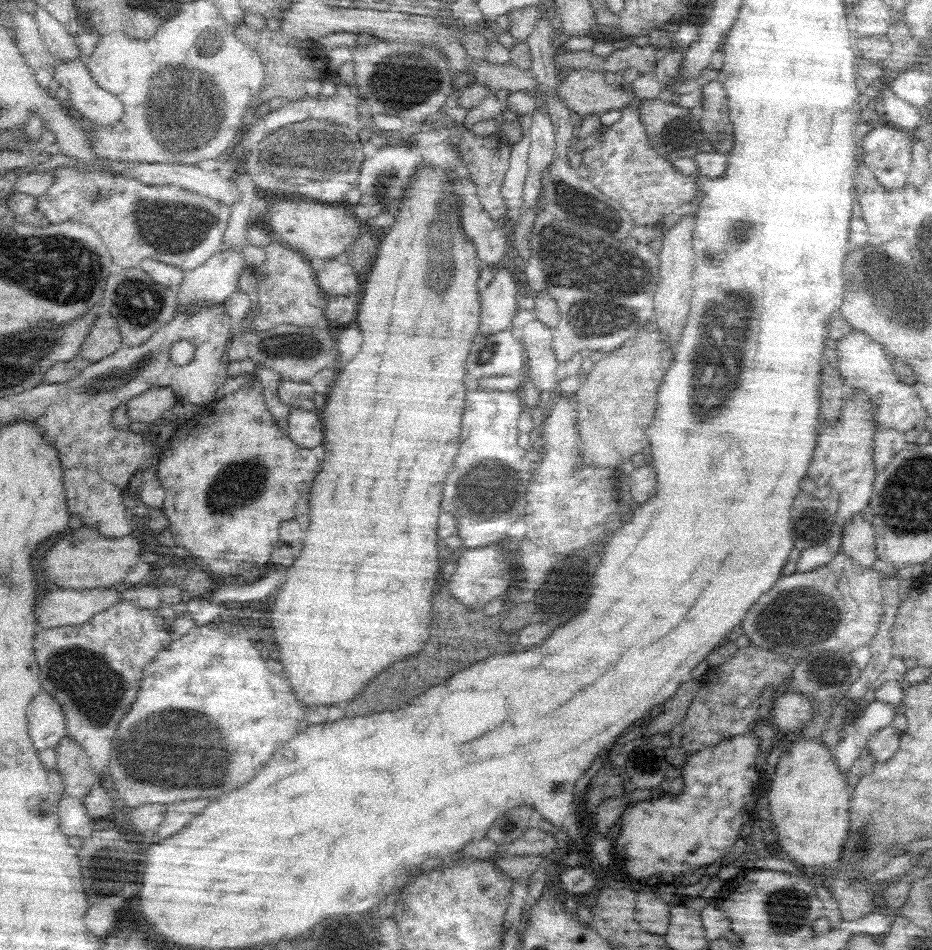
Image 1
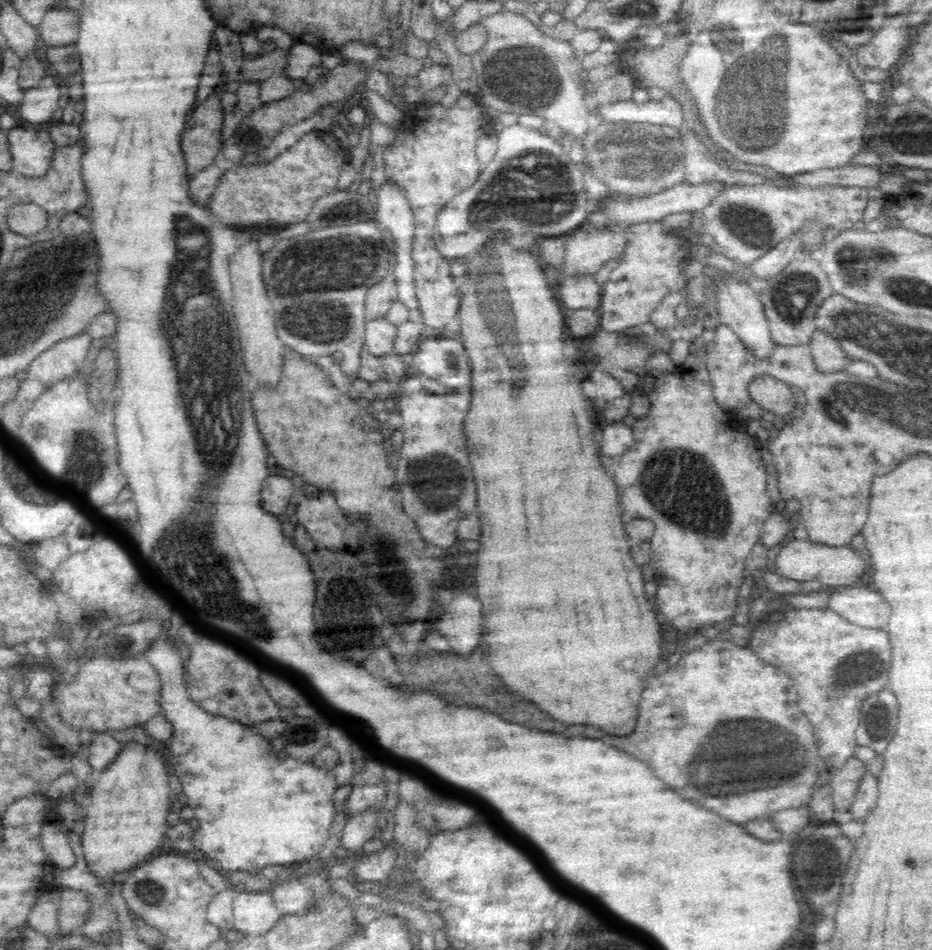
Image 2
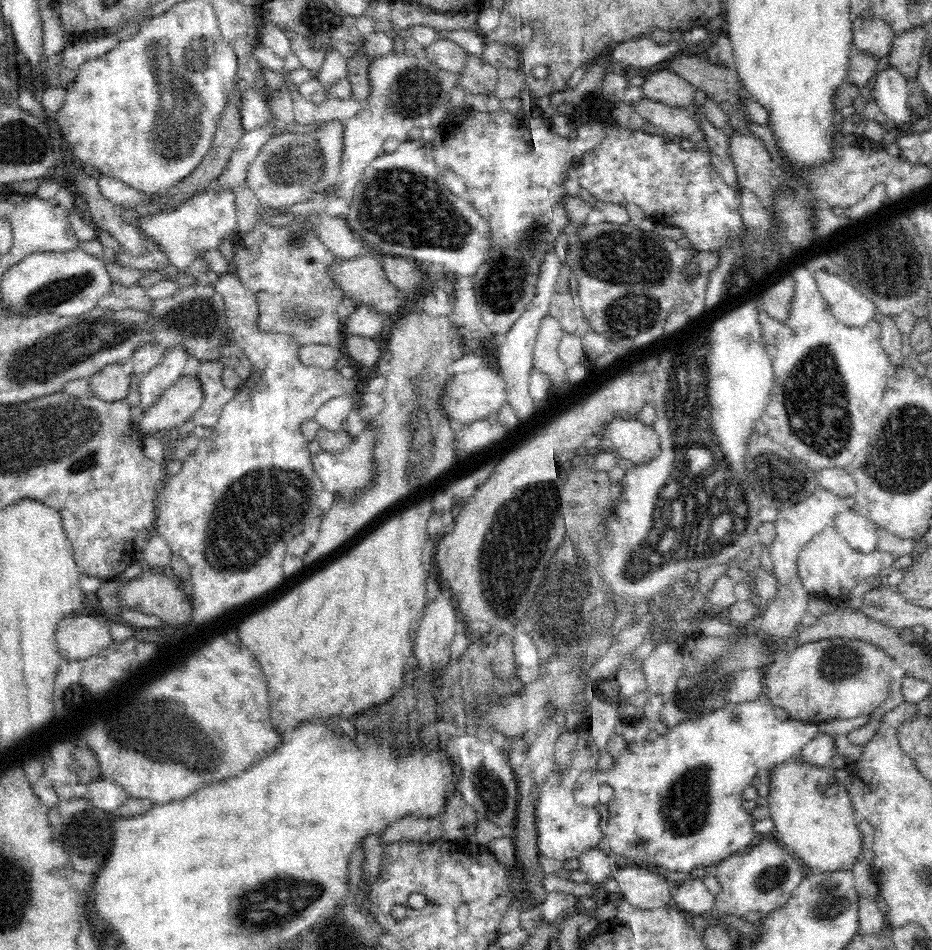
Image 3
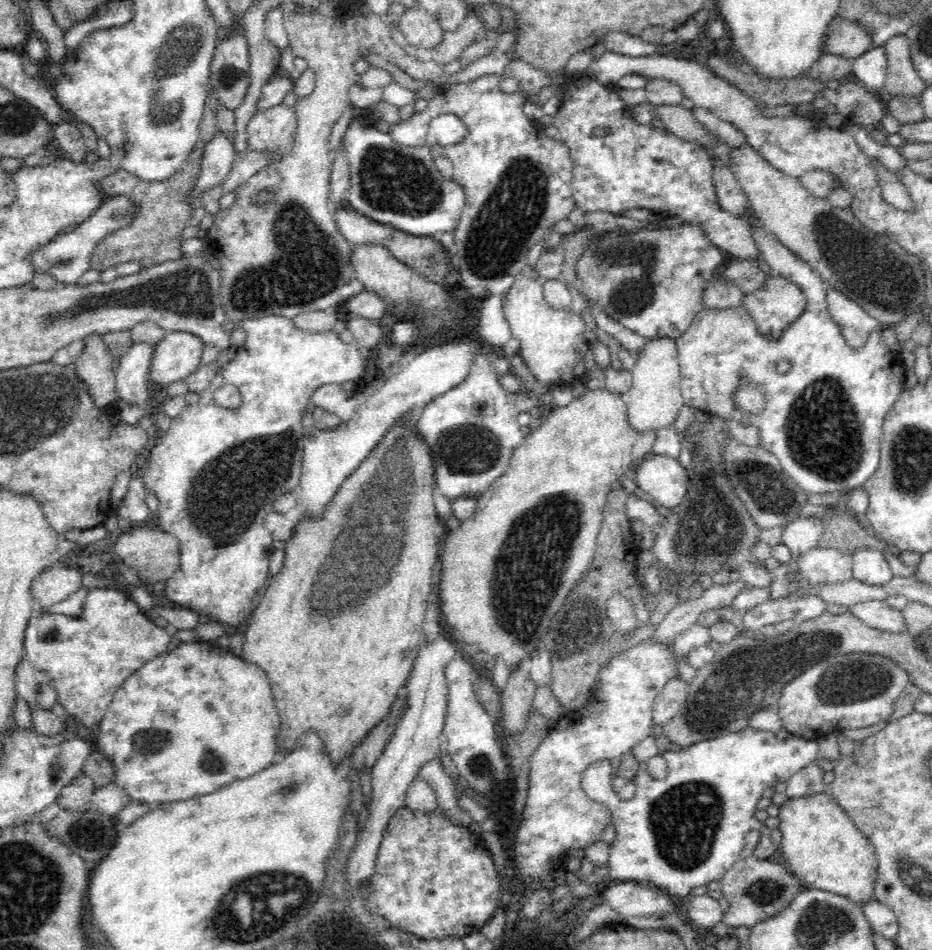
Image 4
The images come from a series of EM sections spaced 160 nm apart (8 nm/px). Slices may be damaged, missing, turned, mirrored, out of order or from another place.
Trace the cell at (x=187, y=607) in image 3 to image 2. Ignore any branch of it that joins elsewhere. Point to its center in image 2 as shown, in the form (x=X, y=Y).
(x=800, y=561)

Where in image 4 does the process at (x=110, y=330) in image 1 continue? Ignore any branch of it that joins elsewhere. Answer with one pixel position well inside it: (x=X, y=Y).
(x=96, y=366)

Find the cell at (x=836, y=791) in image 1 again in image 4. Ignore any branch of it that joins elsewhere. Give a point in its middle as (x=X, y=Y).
(x=821, y=844)

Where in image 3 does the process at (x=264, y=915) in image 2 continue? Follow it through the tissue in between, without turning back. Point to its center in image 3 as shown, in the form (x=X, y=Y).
(x=692, y=897)

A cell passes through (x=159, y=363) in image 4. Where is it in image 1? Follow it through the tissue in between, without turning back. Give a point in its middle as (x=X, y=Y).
(x=146, y=408)

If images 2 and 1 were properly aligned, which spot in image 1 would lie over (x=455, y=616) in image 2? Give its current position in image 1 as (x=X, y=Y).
(x=463, y=600)

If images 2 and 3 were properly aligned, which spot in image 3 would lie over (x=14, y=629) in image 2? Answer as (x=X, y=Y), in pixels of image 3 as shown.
(x=922, y=622)

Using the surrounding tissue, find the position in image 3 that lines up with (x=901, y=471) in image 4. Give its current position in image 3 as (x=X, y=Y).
(x=894, y=448)

